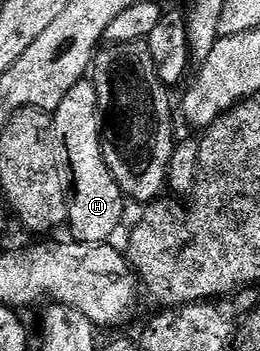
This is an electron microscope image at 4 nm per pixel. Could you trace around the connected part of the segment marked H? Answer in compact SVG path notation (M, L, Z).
M84 79L76 83L76 85L71 88L69 91L69 95L65 95L65 99L61 99L61 103L58 107L53 111L53 129L57 134L59 132L58 140L63 144L63 146L67 149L67 162L71 172L71 190L68 192L68 201L67 201L67 209L68 215L67 220L69 222L69 228L71 227L74 240L77 241L101 241L104 243L110 242L112 240L111 236L114 235L115 232L119 229L119 224L123 221L123 205L125 206L125 198L121 190L117 187L117 183L113 179L113 175L111 174L111 169L105 163L105 159L103 158L103 154L105 152L105 133L101 128L101 99L97 95L97 91L95 90L94 80Z

